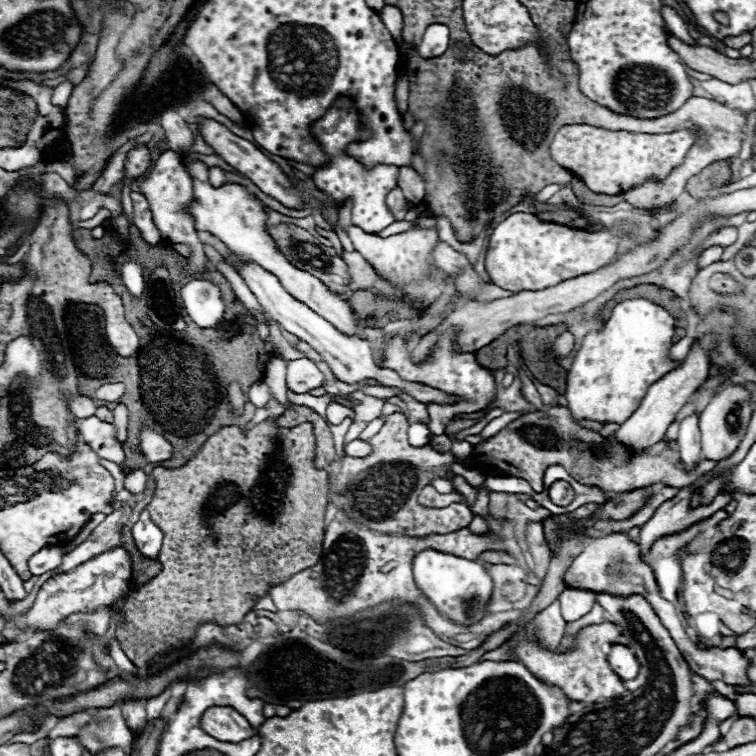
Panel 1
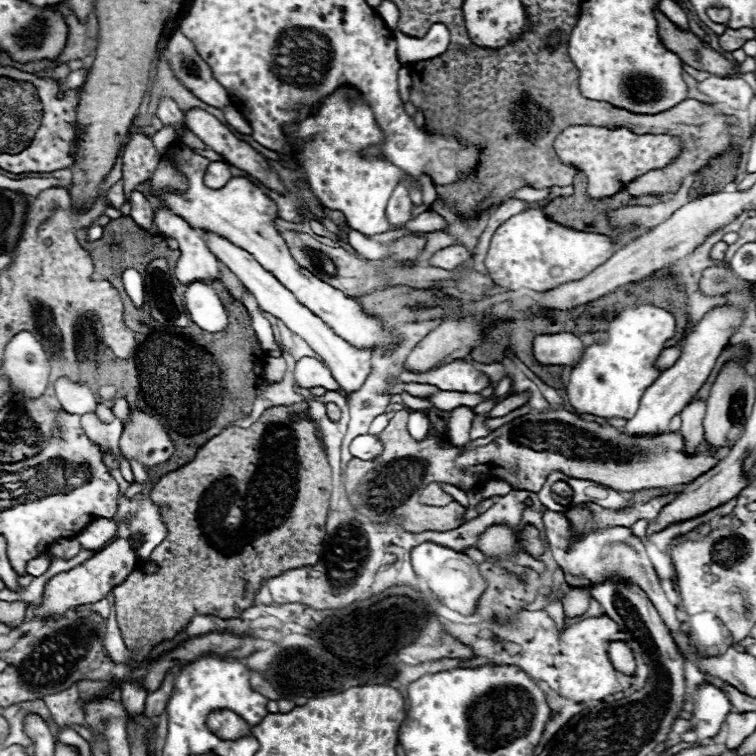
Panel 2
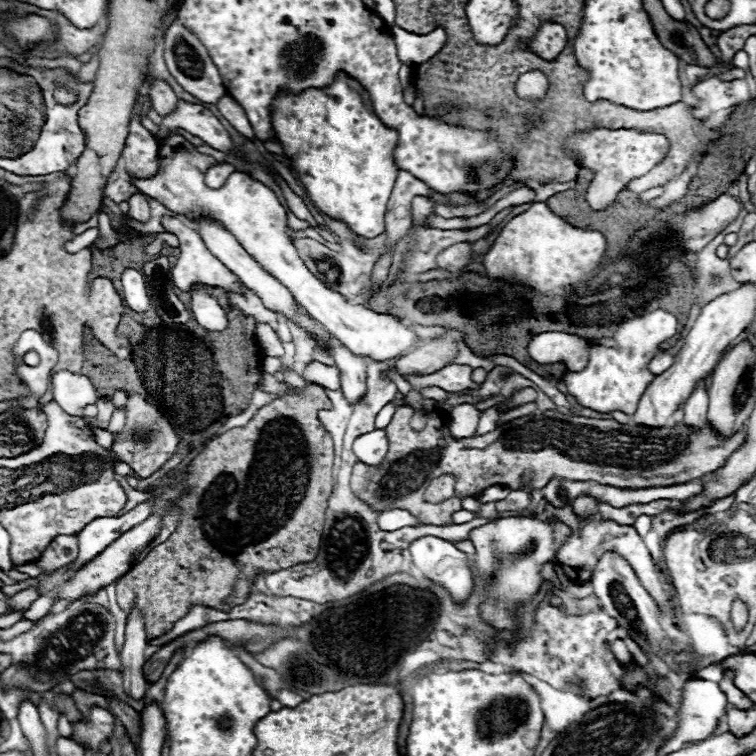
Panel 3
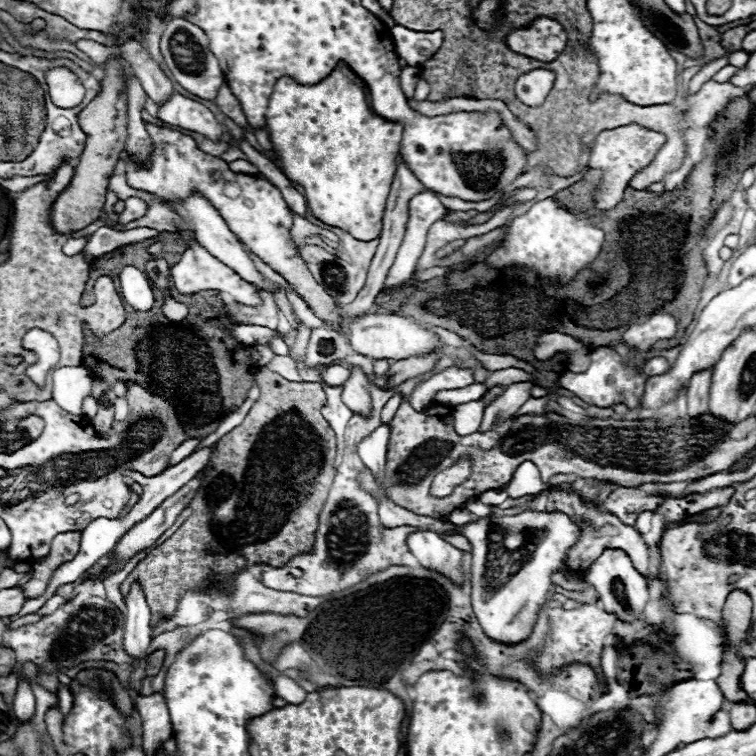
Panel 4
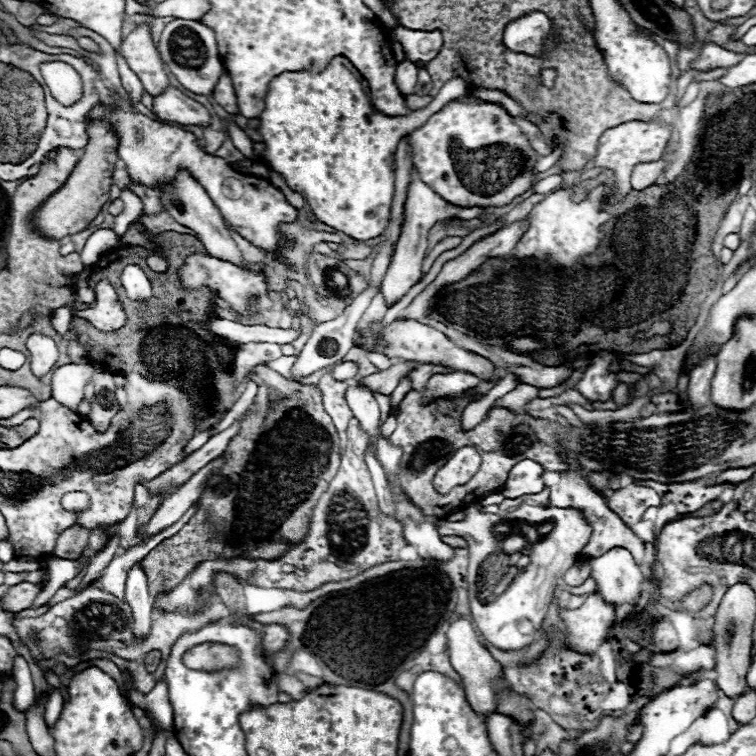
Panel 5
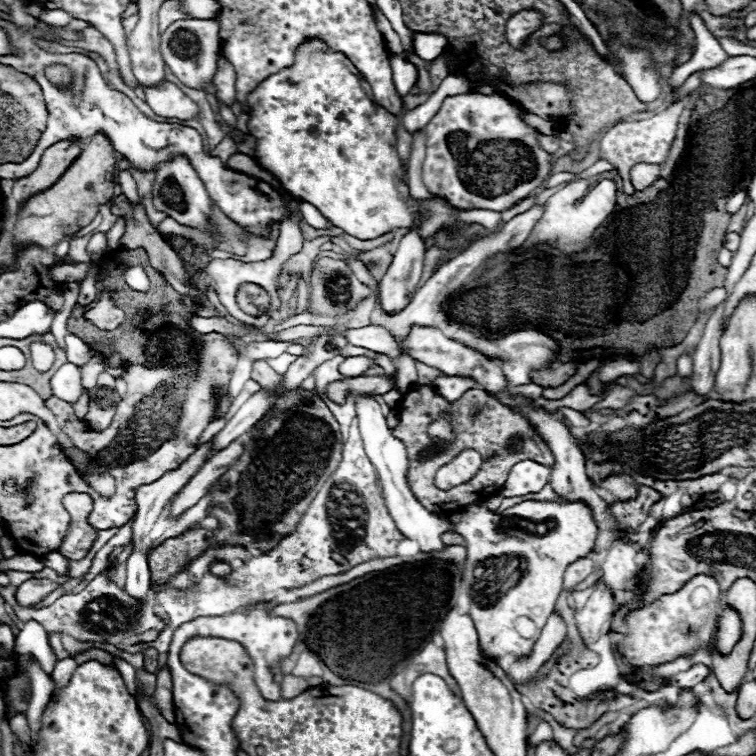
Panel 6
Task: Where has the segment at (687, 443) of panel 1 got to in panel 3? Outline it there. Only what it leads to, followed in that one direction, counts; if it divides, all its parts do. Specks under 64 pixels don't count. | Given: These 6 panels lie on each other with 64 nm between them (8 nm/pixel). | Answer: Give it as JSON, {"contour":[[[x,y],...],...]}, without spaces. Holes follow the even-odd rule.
{"contour":[[[704,378],[704,380],[698,380],[696,388],[692,390],[692,394],[684,404],[684,424],[702,428],[702,424],[706,424],[706,412],[708,412],[708,390],[706,390],[706,378]]]}

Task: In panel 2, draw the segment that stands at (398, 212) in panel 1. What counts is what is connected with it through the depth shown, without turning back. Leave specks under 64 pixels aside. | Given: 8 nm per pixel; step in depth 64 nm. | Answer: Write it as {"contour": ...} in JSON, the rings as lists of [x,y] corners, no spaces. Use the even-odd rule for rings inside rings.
{"contour":[[[400,180],[398,186],[394,188],[388,206],[386,206],[386,218],[390,222],[390,226],[404,226],[406,222],[412,220],[412,200],[410,200],[410,192],[408,192],[408,182]]]}

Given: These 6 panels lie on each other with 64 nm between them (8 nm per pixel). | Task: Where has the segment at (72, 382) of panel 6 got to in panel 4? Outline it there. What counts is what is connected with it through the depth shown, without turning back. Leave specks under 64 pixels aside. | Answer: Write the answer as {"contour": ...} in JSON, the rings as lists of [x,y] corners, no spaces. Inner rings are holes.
{"contour":[[[64,366],[52,374],[52,398],[70,414],[82,414],[84,396],[92,390],[92,374],[86,366]]]}

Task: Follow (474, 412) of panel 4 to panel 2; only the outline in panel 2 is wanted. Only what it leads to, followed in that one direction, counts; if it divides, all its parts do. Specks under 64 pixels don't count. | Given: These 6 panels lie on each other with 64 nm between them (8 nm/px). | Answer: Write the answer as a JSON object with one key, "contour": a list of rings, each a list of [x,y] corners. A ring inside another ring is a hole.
{"contour":[[[458,406],[450,412],[450,422],[448,422],[448,440],[462,448],[464,444],[470,442],[470,430],[472,430],[472,420],[474,420],[474,412],[468,406]]]}

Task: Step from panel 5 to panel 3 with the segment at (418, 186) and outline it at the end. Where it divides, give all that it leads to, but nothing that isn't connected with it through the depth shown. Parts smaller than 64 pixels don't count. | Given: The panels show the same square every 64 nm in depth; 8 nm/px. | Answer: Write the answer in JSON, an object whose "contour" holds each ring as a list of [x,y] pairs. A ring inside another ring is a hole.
{"contour":[[[414,196],[414,200],[412,200],[412,226],[422,228],[422,224],[426,222],[426,218],[430,214],[434,214],[434,200],[430,200],[426,196]]]}

